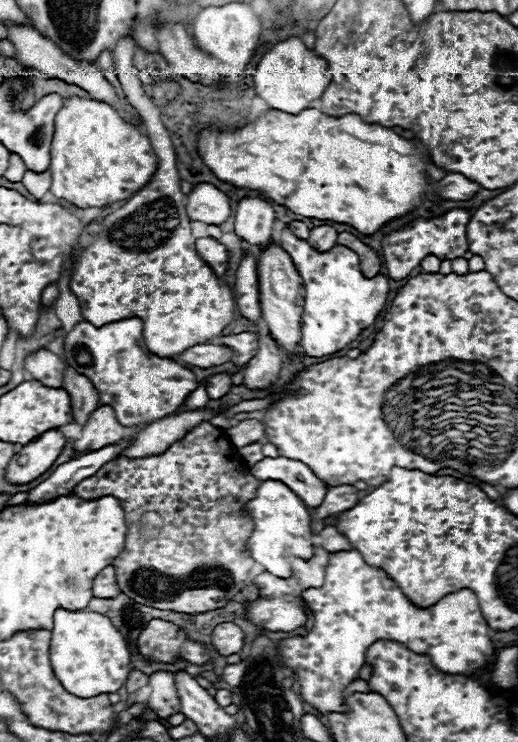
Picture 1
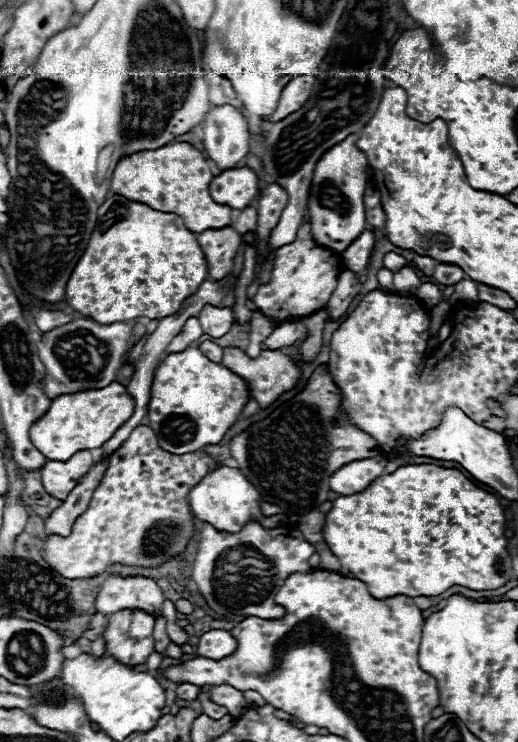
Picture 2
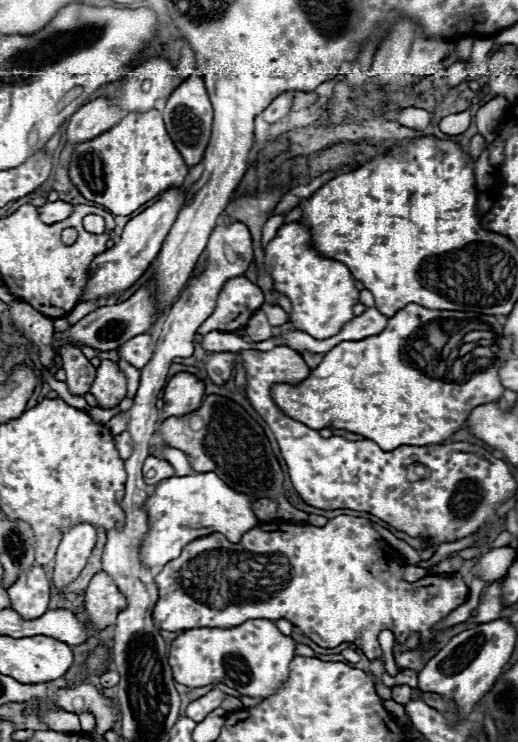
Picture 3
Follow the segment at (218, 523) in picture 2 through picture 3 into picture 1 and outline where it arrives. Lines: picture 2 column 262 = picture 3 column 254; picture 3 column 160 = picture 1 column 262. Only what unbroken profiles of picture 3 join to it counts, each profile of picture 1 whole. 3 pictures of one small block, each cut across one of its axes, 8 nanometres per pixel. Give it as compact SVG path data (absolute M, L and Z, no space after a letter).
M264 480L256 488L256 498L246 504L246 512L252 516L254 532L248 538L248 550L252 558L262 564L270 574L280 578L290 576L290 556L298 558L312 558L314 554L314 540L310 532L310 512L306 504L282 482L278 480Z

